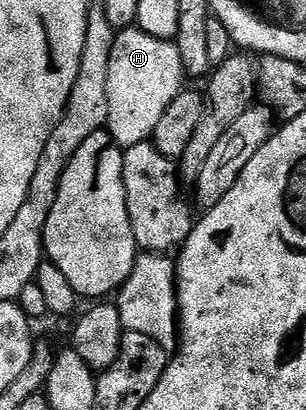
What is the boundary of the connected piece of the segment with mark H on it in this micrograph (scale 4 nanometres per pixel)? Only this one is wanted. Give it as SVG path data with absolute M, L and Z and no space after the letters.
M139 28L119 31L110 48L110 72L106 75L108 135L121 148L149 141L158 120L185 86L182 56L178 56L175 41L156 39Z

